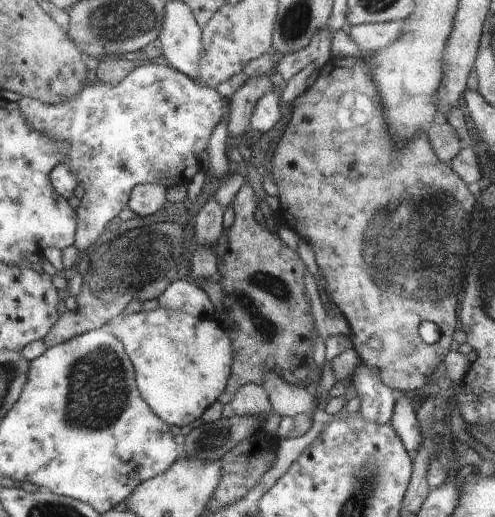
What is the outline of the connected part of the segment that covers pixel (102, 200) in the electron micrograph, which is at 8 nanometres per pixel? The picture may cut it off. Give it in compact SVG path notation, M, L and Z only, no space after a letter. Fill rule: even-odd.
M169 63L141 64L120 85L106 81L88 82L83 94L68 103L52 105L33 97L19 101L24 115L38 131L64 139L70 143L68 157L64 164L70 165L72 171L80 177L81 186L85 188L79 212L79 234L76 247L84 255L91 253L100 242L100 237L108 229L108 223L114 221L131 205L131 195L140 184L160 184L166 188L190 184L193 177L204 171L200 154L209 149L214 139L216 125L229 113L226 105L228 98L216 91L216 88L201 86L194 78L173 68Z

